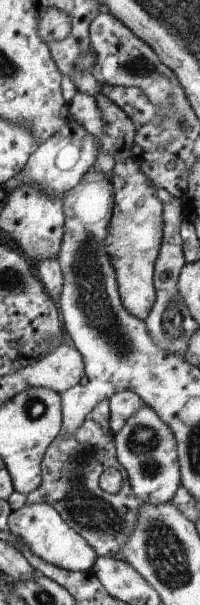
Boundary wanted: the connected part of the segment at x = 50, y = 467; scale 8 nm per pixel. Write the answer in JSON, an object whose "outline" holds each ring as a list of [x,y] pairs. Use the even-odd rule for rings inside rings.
{"outline":[[[92,418],[72,436],[57,436],[45,458],[41,462],[42,482],[37,490],[26,495],[25,504],[50,504],[58,514],[78,534],[85,537],[97,556],[118,556],[134,528],[138,526],[138,510],[142,508],[141,498],[134,494],[128,475],[117,459],[117,447],[113,436],[108,436],[102,427]],[[110,467],[117,468],[122,474],[122,486],[116,494],[104,491],[98,484],[102,472]]]}

